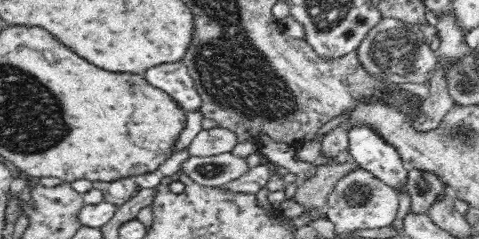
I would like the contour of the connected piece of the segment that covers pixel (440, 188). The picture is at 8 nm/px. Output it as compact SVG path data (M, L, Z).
M410 169L408 191L408 195L411 197L411 208L409 212L412 213L412 215L427 215L430 206L432 206L436 200L440 200L442 194L446 194L448 191L451 193L449 188L436 177L436 174L422 172L417 169Z

